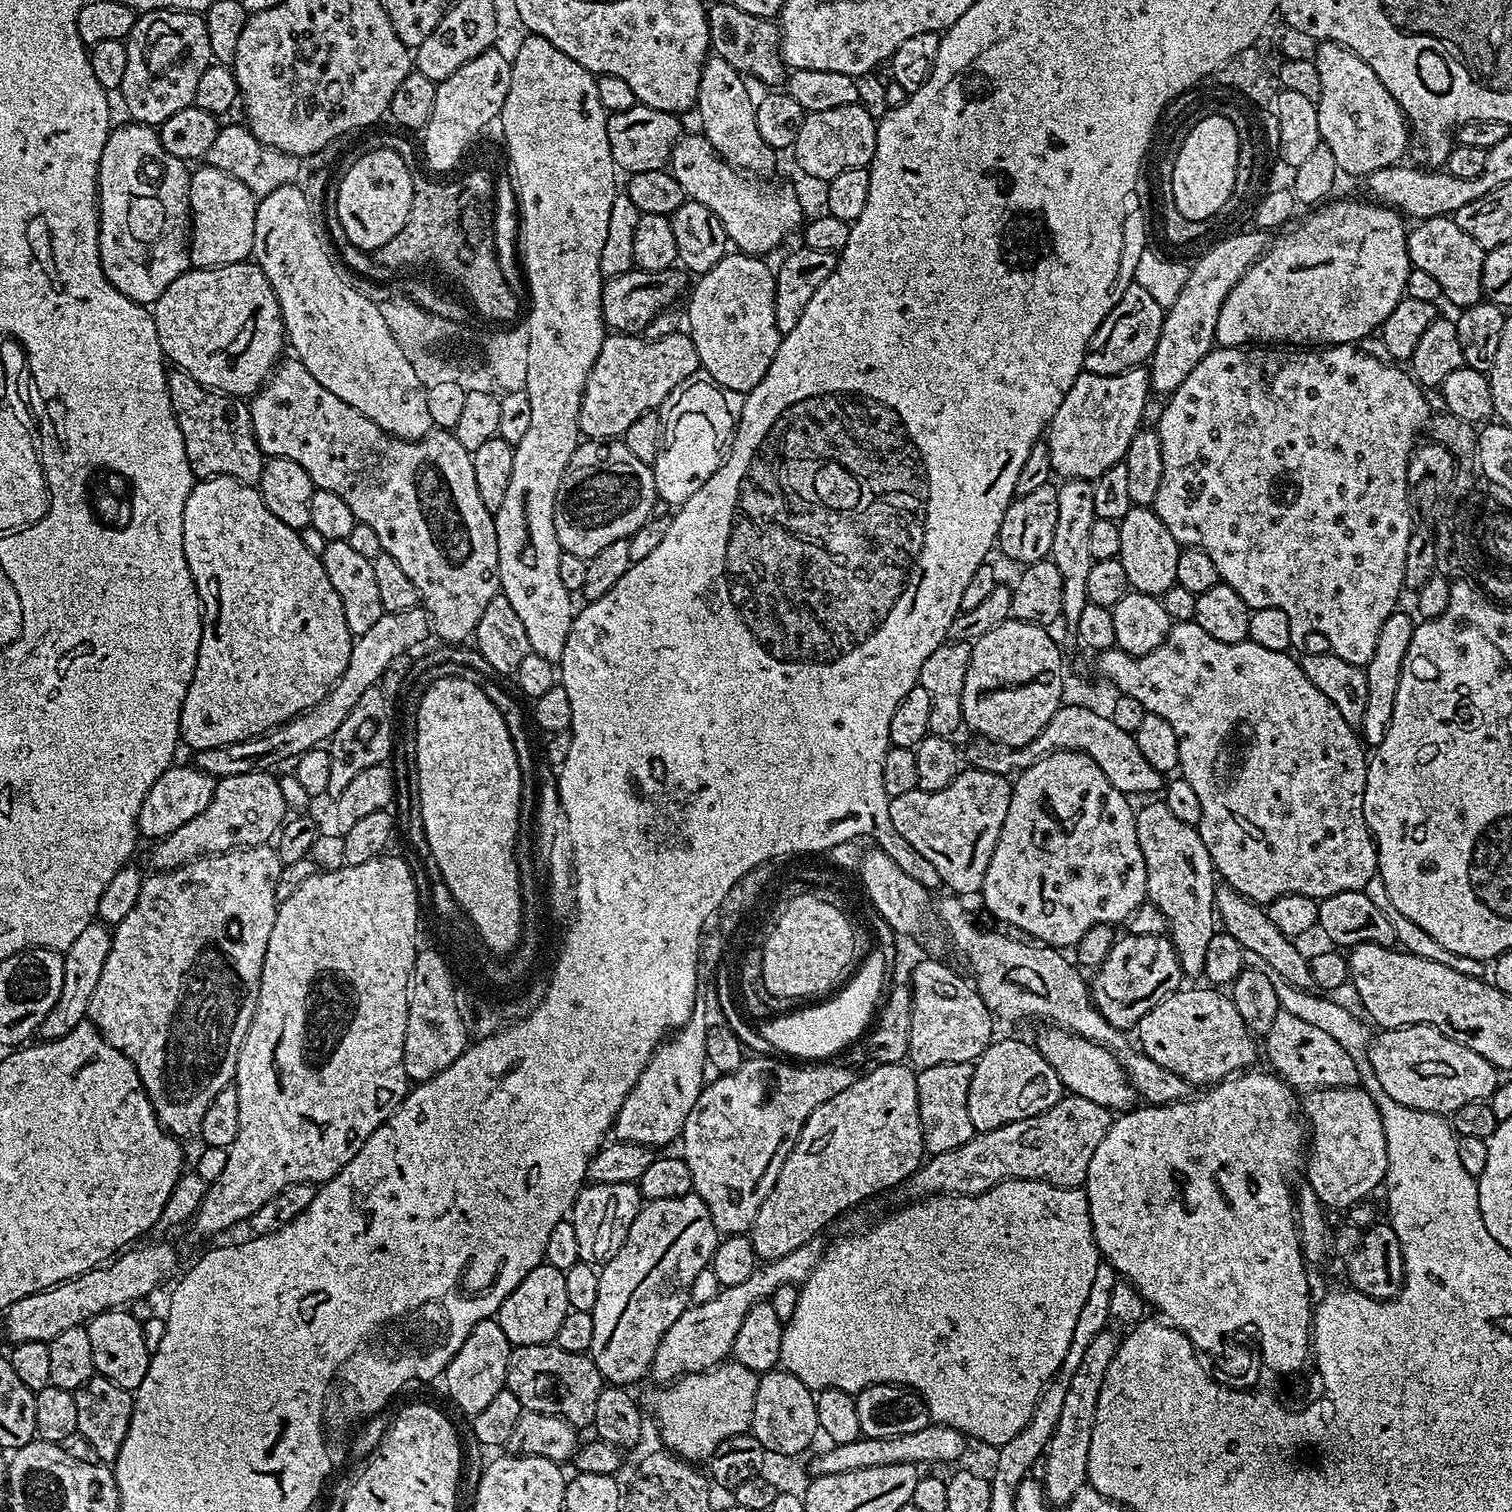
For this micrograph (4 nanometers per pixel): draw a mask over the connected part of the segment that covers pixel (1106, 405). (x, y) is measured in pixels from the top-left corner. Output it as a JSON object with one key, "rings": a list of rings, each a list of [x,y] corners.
{"rings":[[[1147,367],[1109,376],[1081,372],[1066,398],[1062,398],[1062,406],[1058,406],[1058,414],[1054,414],[1046,433],[1053,473],[1064,480],[1095,482],[1110,466],[1121,463],[1130,442],[1141,431],[1140,419],[1144,416],[1148,396]]]}

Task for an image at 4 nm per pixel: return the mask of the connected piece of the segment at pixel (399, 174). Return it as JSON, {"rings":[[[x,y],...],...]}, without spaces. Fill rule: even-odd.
{"rings":[[[374,149],[358,158],[339,177],[337,188],[337,214],[341,229],[354,246],[373,250],[388,243],[398,234],[410,213],[411,186],[414,173],[408,169],[409,161],[392,149]]]}

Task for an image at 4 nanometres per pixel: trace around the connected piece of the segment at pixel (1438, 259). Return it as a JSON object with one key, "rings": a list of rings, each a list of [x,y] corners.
{"rings":[[[1435,216],[1429,220],[1419,221],[1408,233],[1408,260],[1413,268],[1426,270],[1438,282],[1441,297],[1463,310],[1481,303],[1482,266],[1486,250],[1458,226],[1455,219],[1447,216]]]}

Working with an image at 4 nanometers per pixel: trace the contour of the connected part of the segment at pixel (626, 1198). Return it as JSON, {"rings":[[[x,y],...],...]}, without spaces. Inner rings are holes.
{"rings":[[[626,1182],[589,1183],[581,1188],[578,1198],[572,1203],[570,1219],[578,1237],[578,1254],[585,1264],[603,1266],[607,1260],[614,1258],[634,1226],[642,1207],[642,1197],[636,1184]]]}

